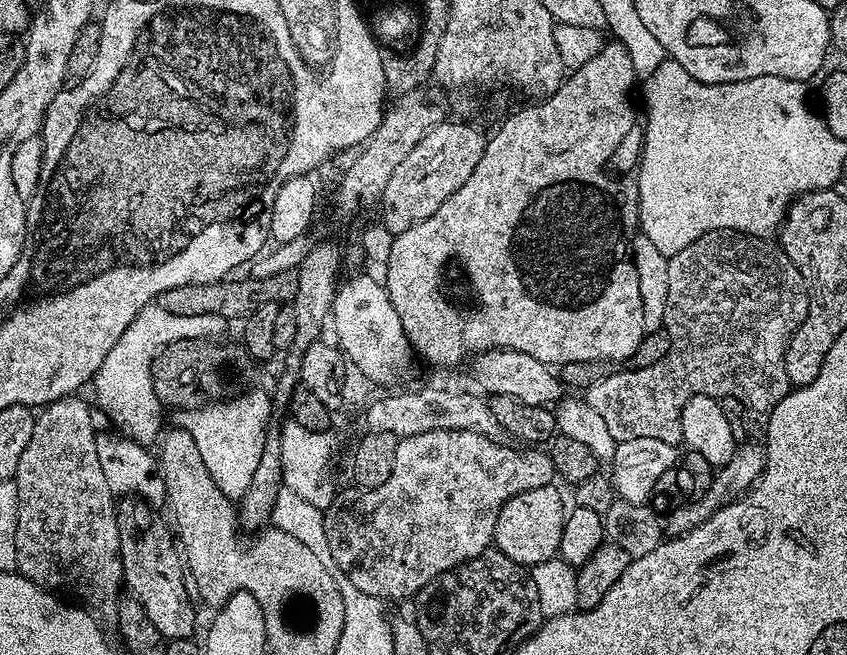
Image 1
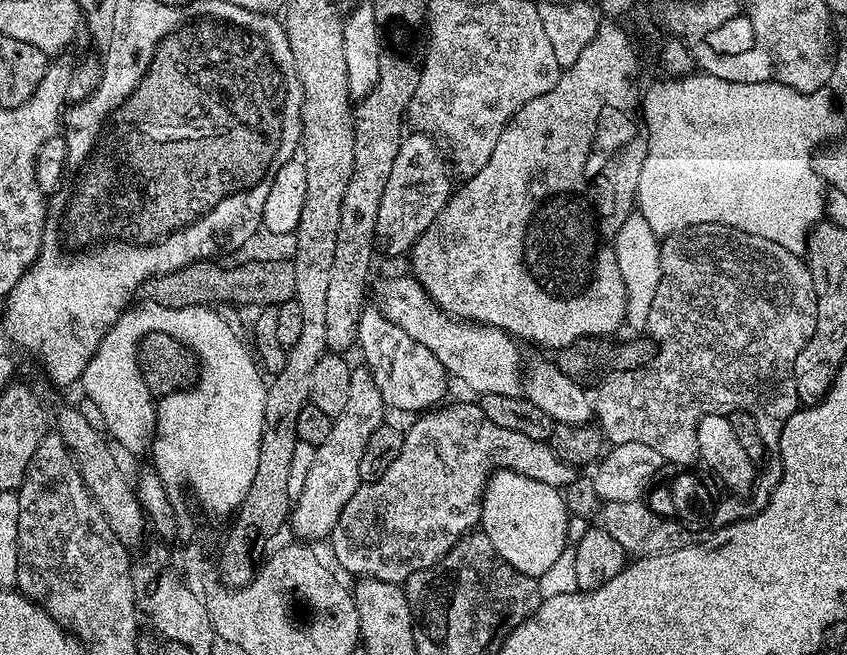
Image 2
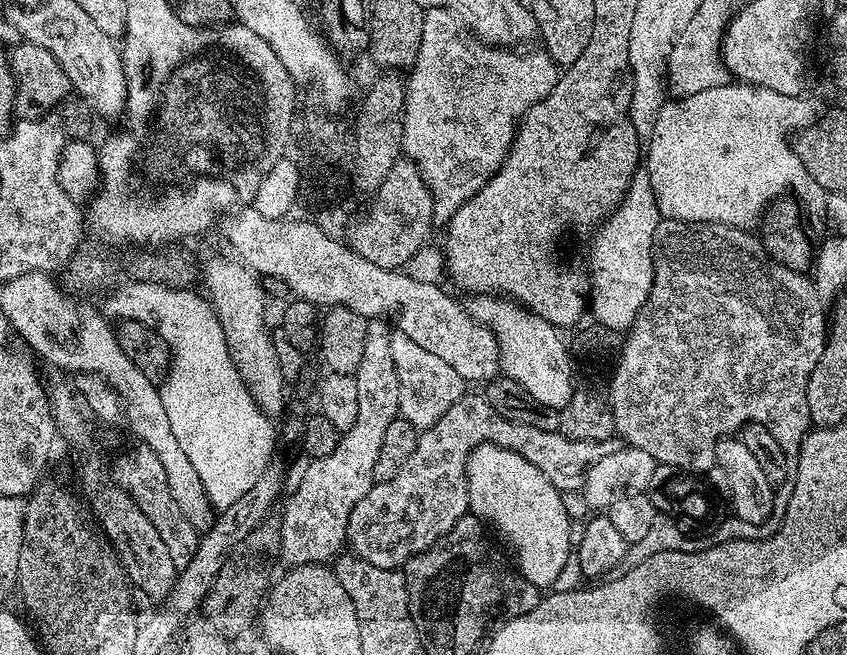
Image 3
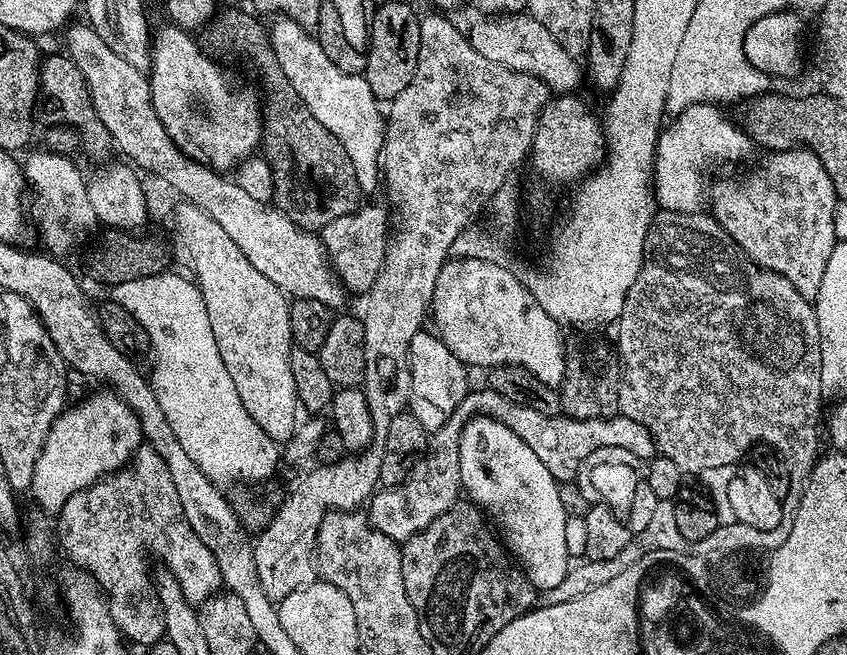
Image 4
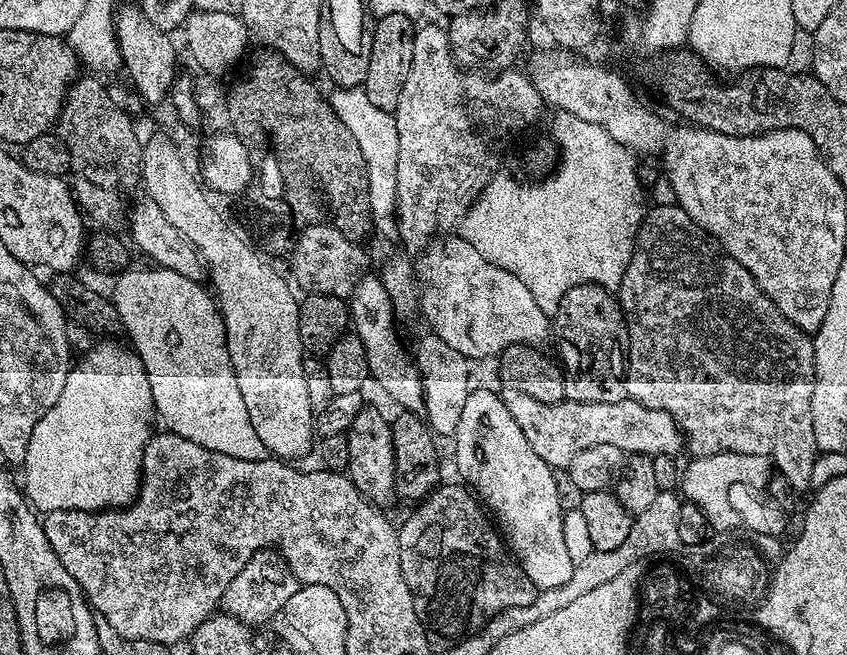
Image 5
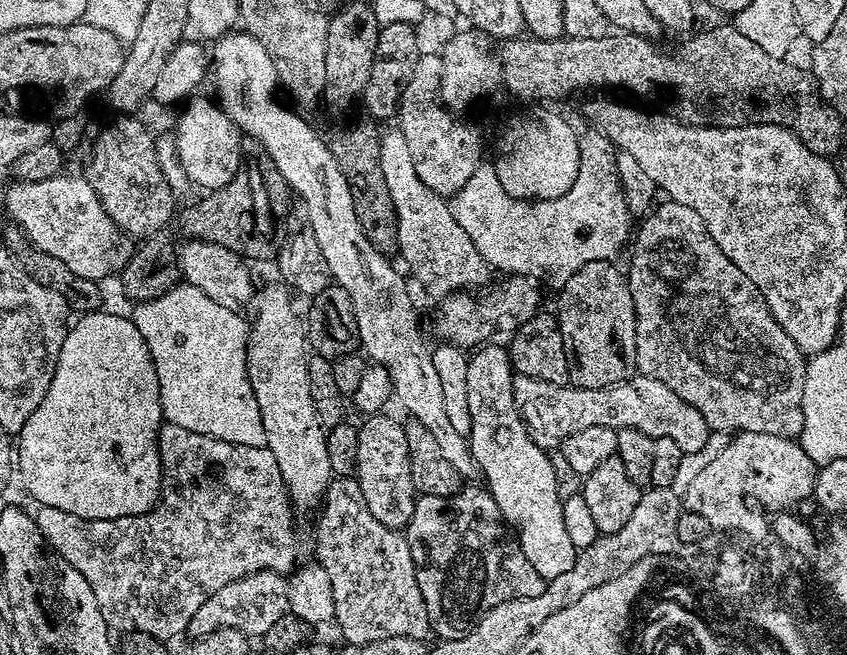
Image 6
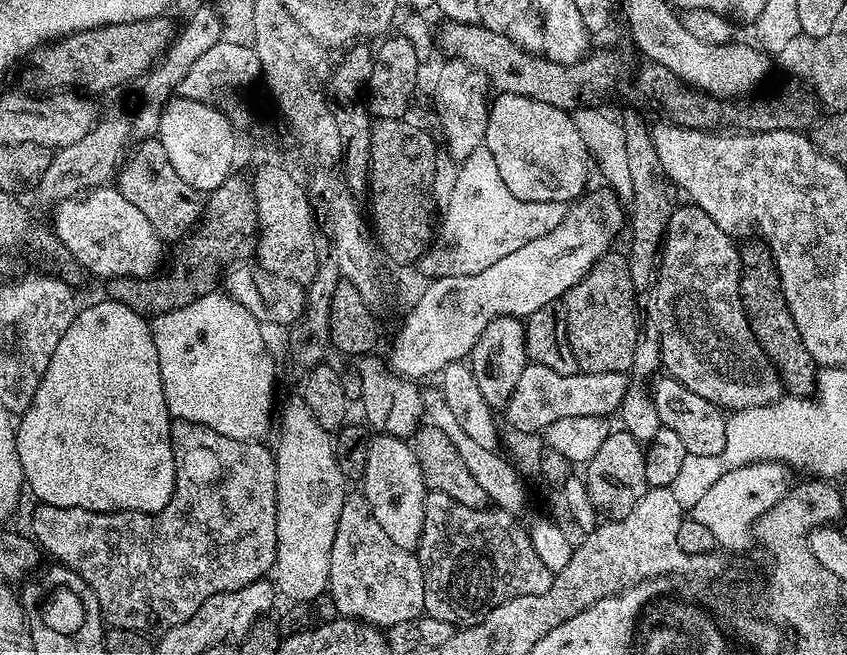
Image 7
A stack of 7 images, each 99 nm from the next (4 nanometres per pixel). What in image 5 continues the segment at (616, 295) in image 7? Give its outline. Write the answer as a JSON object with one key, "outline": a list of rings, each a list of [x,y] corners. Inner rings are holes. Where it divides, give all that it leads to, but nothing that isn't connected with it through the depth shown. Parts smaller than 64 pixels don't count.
{"outline":[[[579,284],[567,290],[554,315],[554,340],[560,351],[558,363],[564,370],[564,398],[574,402],[622,402],[629,399],[628,390],[620,386],[628,355],[628,327],[620,301],[600,284]]]}

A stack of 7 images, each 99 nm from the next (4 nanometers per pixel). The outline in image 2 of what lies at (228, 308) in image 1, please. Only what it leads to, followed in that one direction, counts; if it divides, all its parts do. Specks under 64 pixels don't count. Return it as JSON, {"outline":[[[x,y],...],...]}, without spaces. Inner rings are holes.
{"outline":[[[291,259],[285,260],[248,260],[237,268],[219,268],[212,260],[199,260],[193,264],[182,266],[178,271],[170,274],[162,274],[155,277],[154,289],[158,292],[158,300],[163,305],[168,304],[168,296],[178,298],[180,305],[190,306],[194,299],[205,297],[208,304],[219,305],[219,300],[224,304],[264,304],[260,306],[279,306],[293,299],[296,294],[296,279],[294,278],[294,266]]]}

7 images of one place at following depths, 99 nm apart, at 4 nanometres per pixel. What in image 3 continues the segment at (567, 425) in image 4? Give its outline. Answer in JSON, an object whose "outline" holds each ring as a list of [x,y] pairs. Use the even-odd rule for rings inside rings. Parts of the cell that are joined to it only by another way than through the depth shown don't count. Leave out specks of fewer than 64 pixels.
{"outline":[[[465,394],[434,422],[434,426],[423,429],[417,435],[414,454],[402,462],[402,470],[390,478],[390,482],[381,484],[373,483],[371,490],[354,506],[354,510],[348,519],[348,539],[347,547],[351,555],[362,558],[370,562],[372,566],[382,566],[383,568],[399,569],[408,563],[411,556],[417,556],[420,552],[425,552],[430,546],[434,546],[442,537],[450,531],[452,527],[463,516],[469,515],[468,507],[468,475],[466,466],[468,456],[473,448],[479,444],[497,444],[506,450],[514,450],[530,462],[530,466],[538,466],[542,474],[560,489],[561,493],[568,491],[578,491],[582,488],[582,476],[576,473],[576,468],[587,469],[589,465],[598,462],[608,454],[621,449],[622,444],[619,439],[610,440],[570,440],[563,436],[561,432],[551,432],[550,430],[538,430],[538,426],[526,426],[526,422],[512,422],[510,418],[502,418],[494,406],[485,400],[483,395]]]}

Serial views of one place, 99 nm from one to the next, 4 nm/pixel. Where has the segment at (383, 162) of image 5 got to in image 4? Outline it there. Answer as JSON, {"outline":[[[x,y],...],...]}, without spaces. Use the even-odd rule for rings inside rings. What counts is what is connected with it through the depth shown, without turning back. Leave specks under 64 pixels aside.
{"outline":[[[287,18],[272,21],[270,35],[274,58],[278,58],[278,66],[288,79],[288,85],[296,91],[296,97],[303,102],[306,110],[310,110],[310,114],[314,114],[314,118],[318,118],[318,122],[322,122],[322,126],[326,126],[326,130],[342,142],[354,166],[361,193],[374,191],[382,184],[386,116],[381,101],[377,100],[374,90],[370,90],[370,82],[366,82],[361,73],[339,68],[307,27]]]}

